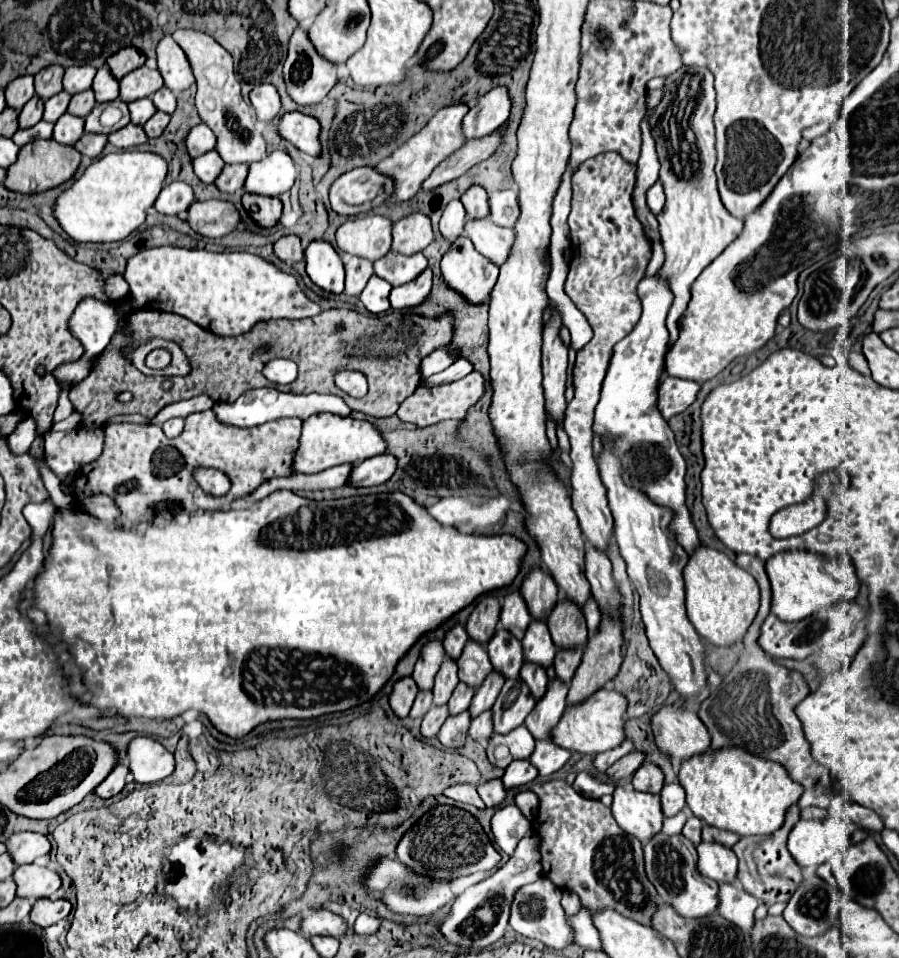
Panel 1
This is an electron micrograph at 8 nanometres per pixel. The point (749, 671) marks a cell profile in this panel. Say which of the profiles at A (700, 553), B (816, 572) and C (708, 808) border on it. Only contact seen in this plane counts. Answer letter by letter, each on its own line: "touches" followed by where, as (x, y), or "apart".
A: touches (759, 596)
B: touches (770, 586)
C: touches (767, 759)

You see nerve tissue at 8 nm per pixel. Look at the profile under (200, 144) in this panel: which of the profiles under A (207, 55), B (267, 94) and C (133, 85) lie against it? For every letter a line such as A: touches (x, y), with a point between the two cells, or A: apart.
A: touches (212, 130)
B: apart
C: apart

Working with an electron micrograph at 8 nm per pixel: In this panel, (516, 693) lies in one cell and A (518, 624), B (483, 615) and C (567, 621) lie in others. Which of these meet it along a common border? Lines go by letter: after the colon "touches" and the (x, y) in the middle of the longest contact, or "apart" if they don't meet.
A: apart
B: apart
C: apart

